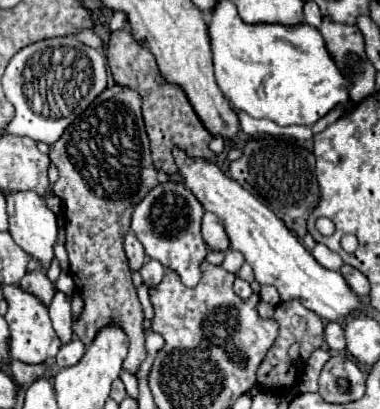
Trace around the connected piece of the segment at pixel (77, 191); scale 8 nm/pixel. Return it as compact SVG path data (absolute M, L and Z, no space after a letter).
M125 85L107 87L65 129L59 141L49 145L49 157L59 169L53 191L63 201L67 219L69 273L85 303L81 315L73 321L73 333L83 345L89 345L101 327L117 323L129 337L129 355L123 367L135 373L147 353L143 311L131 281L123 237L129 231L133 209L159 183L141 115L141 95Z

